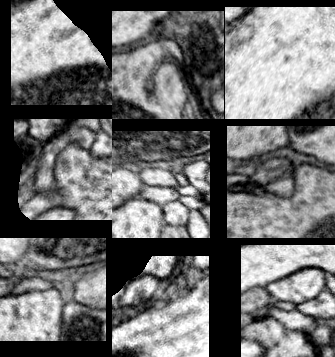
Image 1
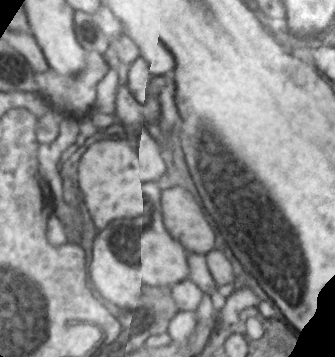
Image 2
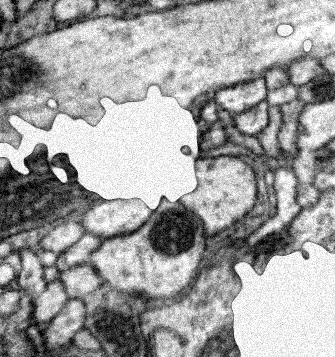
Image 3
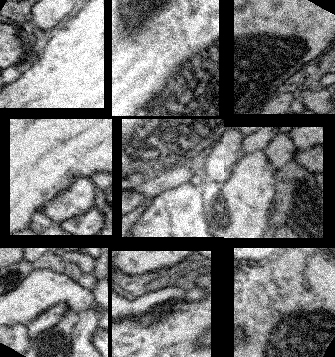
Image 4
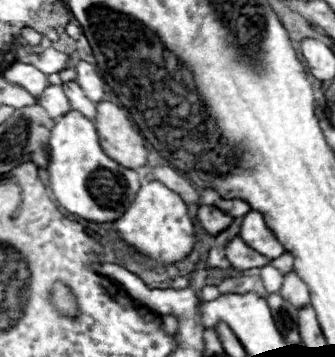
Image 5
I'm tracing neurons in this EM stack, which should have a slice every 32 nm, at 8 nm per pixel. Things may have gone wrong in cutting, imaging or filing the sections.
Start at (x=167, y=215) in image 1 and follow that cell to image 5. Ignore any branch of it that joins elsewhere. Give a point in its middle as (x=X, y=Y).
(x=54, y=100)

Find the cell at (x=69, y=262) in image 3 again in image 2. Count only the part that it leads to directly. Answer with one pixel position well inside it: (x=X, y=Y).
(x=199, y=271)

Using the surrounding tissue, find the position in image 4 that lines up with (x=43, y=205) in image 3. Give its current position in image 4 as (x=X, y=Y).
(x=257, y=83)

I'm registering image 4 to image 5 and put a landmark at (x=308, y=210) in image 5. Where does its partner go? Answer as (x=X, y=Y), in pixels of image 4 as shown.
(x=28, y=152)

